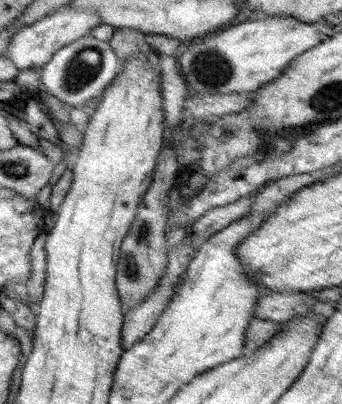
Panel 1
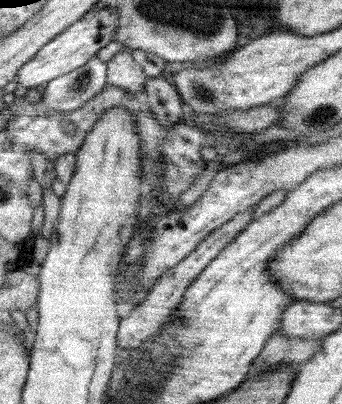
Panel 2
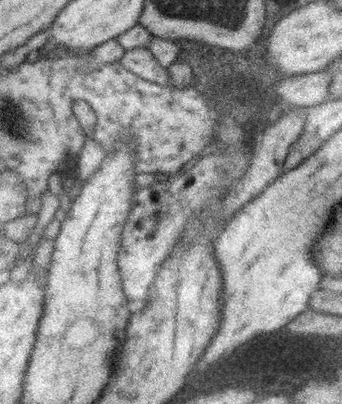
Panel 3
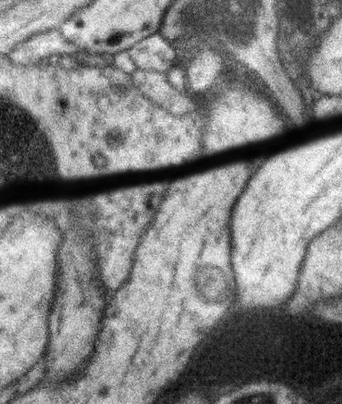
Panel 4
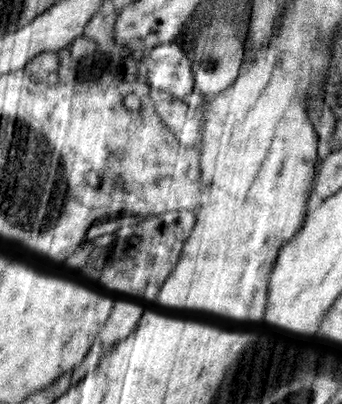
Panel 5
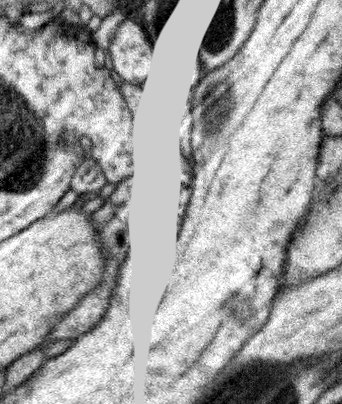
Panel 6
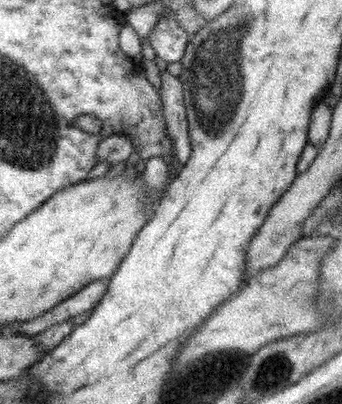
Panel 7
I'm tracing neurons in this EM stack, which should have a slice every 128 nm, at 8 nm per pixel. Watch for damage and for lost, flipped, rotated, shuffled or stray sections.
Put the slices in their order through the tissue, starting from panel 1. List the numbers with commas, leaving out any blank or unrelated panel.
1, 2, 3, 4, 5, 6, 7

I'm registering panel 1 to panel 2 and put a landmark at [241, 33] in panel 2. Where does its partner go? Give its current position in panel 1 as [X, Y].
[261, 8]

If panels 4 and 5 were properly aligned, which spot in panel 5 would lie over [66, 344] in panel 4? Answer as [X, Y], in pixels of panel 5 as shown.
[95, 364]

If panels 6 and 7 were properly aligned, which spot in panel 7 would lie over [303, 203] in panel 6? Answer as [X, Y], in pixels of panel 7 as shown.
[278, 186]

